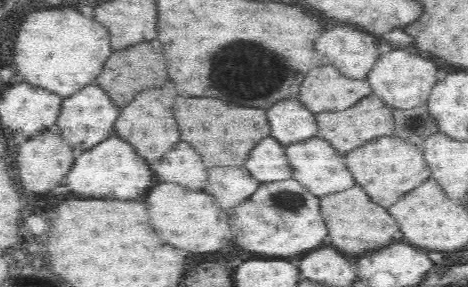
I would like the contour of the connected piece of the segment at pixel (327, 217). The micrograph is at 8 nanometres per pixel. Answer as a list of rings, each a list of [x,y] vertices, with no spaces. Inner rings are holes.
[[[354,185],[352,189],[346,189],[342,193],[332,193],[326,197],[320,197],[322,217],[328,225],[332,247],[342,249],[346,253],[364,253],[372,251],[384,245],[392,243],[394,233],[398,231],[396,221],[390,217],[388,209],[376,205],[360,185]]]

